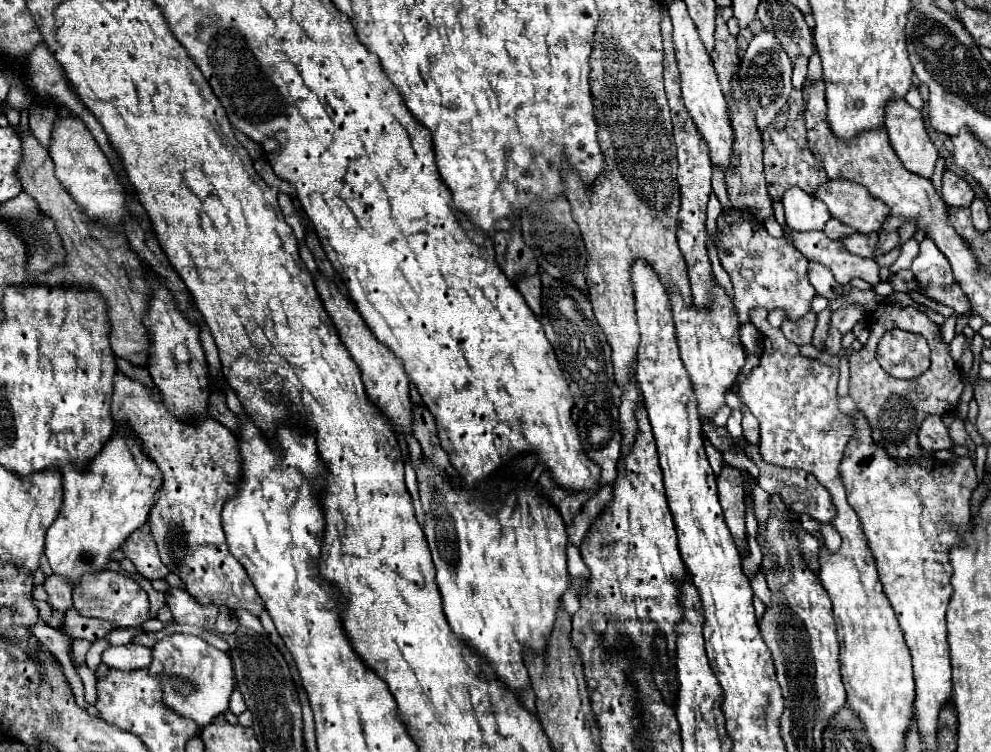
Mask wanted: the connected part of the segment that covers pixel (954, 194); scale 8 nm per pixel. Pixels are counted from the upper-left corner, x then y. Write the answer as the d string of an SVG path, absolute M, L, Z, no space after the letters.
M946 170L942 198L948 206L970 206L974 200L974 190L970 188L970 184L962 176Z

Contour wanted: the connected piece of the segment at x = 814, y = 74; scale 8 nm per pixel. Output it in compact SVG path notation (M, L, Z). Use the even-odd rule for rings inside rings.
M817 51L809 59L808 64L808 73L805 82L813 82L814 80L818 80L822 78L822 67L821 60L819 59L819 55Z

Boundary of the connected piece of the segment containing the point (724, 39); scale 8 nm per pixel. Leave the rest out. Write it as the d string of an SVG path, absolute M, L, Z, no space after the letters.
M722 8L716 10L716 32L714 32L714 50L712 50L712 60L714 60L714 68L720 80L720 86L724 90L724 96L730 100L728 92L730 92L730 78L738 68L738 44L736 38L728 32L726 20L722 18Z

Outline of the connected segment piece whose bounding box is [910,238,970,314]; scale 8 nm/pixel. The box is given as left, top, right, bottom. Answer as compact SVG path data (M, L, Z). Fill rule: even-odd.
M924 238L920 242L920 254L912 262L910 270L914 272L924 296L954 308L958 314L966 314L970 310L968 298L956 282L946 256L932 240Z

